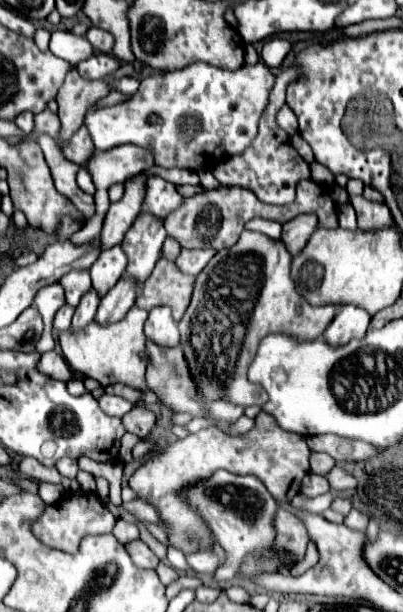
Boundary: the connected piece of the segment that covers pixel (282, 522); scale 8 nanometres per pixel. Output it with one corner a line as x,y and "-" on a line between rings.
277,510
273,518
273,528
275,528
275,544
273,548
277,552
289,554
295,562
305,558
309,536
305,526
293,518
293,514
285,514
285,510

